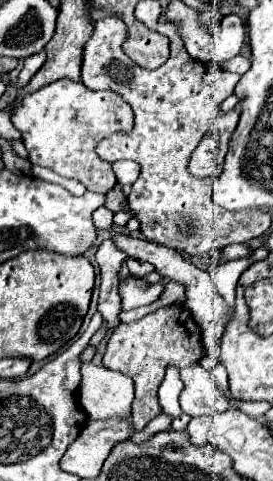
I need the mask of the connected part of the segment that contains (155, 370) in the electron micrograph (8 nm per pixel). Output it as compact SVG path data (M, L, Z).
M170 304L158 308L156 312L144 316L134 324L118 326L108 340L108 350L102 358L102 364L134 380L136 398L132 402L132 424L136 430L144 430L146 424L160 414L156 392L164 378L166 368L176 366L182 370L186 366L194 366L204 358L204 354L206 352L202 334L190 312L180 304Z

